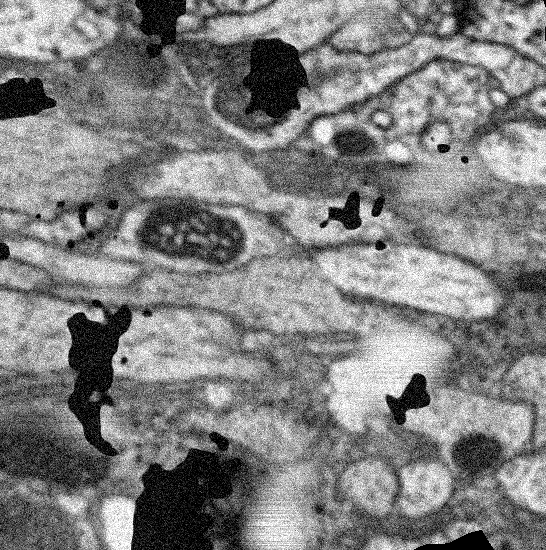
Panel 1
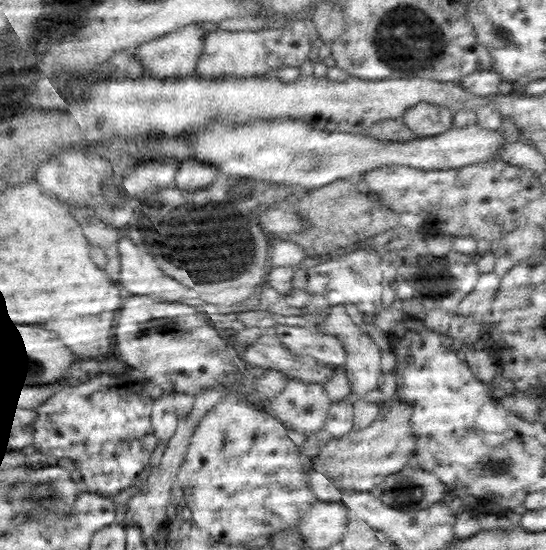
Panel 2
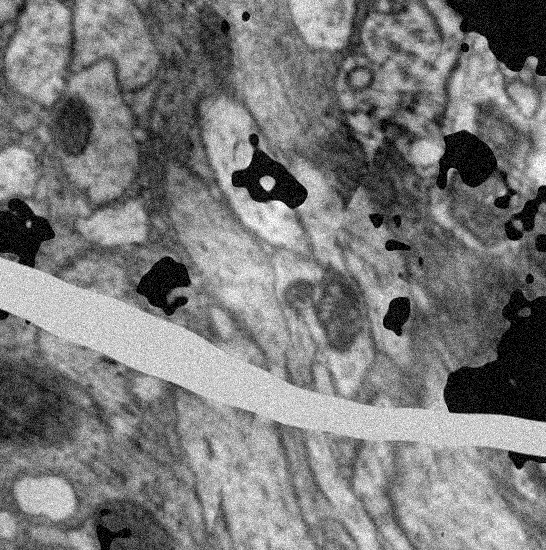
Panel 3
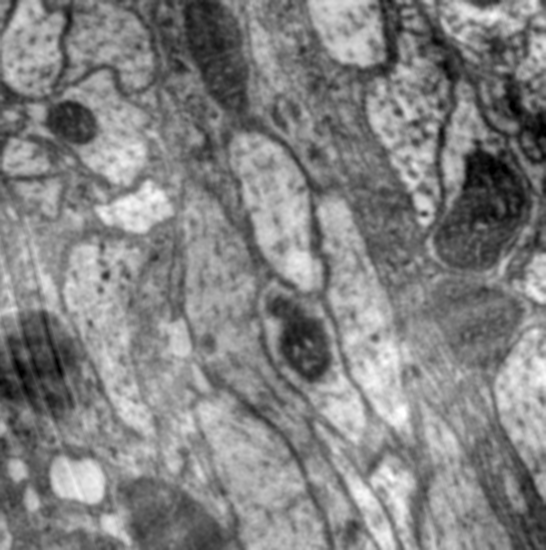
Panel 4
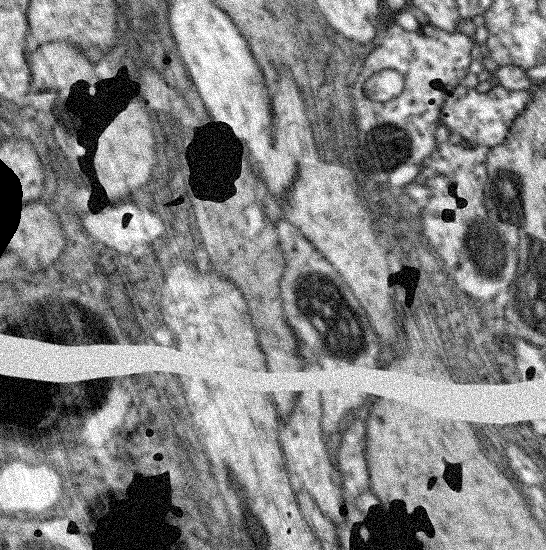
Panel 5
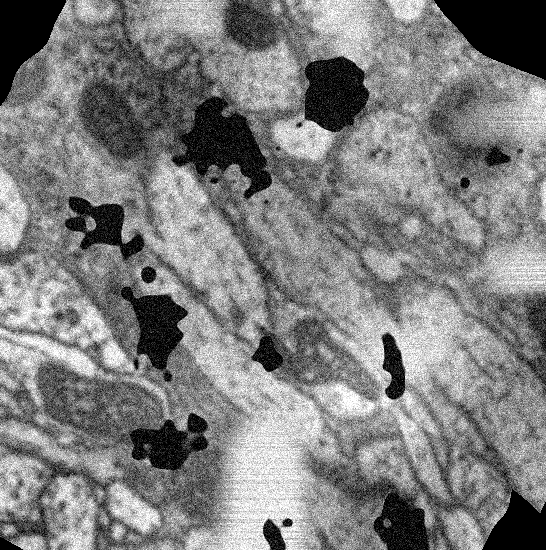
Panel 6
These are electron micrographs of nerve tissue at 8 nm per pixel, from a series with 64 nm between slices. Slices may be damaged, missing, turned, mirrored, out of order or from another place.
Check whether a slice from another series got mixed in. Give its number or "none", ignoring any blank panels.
2

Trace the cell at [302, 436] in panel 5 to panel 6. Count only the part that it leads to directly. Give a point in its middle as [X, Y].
[418, 441]

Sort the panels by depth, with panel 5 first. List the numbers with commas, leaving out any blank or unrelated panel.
5, 1, 3, 6, 4

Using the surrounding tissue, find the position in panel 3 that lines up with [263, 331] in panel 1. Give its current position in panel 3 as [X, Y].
[210, 287]

